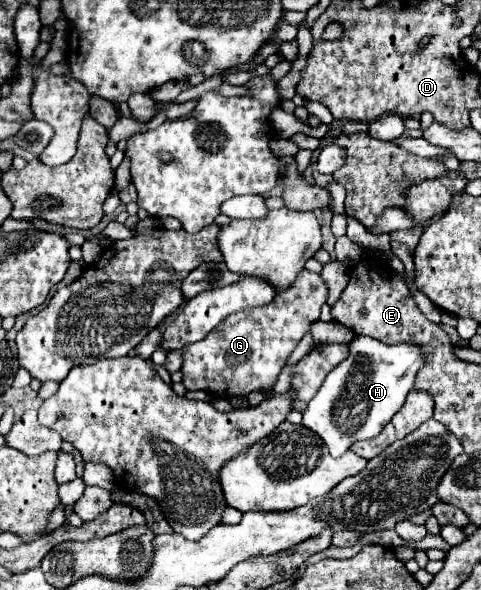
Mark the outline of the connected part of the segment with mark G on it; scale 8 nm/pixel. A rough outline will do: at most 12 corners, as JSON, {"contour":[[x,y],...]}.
{"contour":[[301,270],[271,304],[181,348],[185,388],[271,394],[329,290]]}

